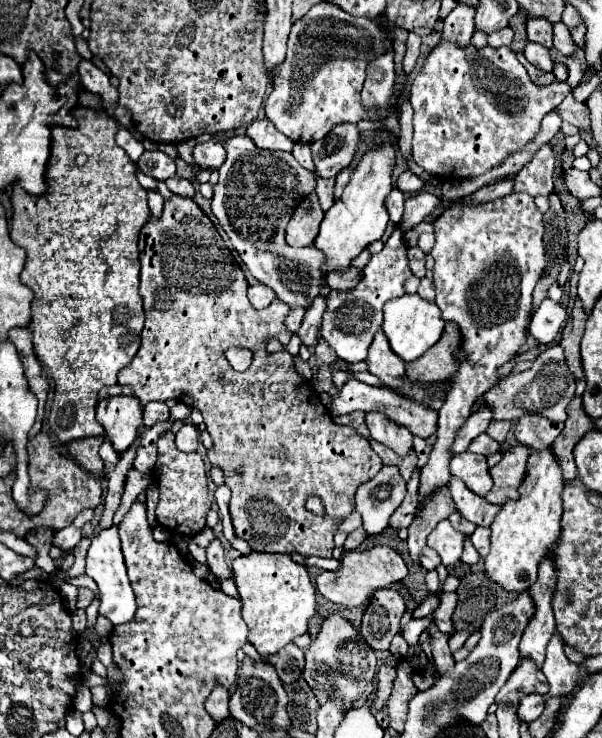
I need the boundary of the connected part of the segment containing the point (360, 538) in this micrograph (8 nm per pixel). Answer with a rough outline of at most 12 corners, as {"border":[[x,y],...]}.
{"border":[[360,527],[347,536],[343,548],[355,550],[367,537]]}

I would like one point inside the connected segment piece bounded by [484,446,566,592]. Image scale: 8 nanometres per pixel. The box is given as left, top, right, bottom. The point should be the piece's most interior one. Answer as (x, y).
(521, 532)

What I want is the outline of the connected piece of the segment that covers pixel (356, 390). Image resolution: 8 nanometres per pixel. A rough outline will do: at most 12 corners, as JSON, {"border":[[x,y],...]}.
{"border":[[354,376],[338,396],[320,394],[334,416],[380,412],[412,434],[436,432],[436,410]]}

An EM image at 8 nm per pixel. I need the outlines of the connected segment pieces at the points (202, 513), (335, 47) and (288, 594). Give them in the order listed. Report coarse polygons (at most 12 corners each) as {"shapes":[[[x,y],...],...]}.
{"shapes":[[[158,440],[154,478],[160,526],[194,536],[212,494],[198,452]],[[320,2],[292,24],[266,118],[294,142],[380,118],[364,70],[408,32]],[[288,554],[232,562],[262,658],[306,634],[314,584]]]}

